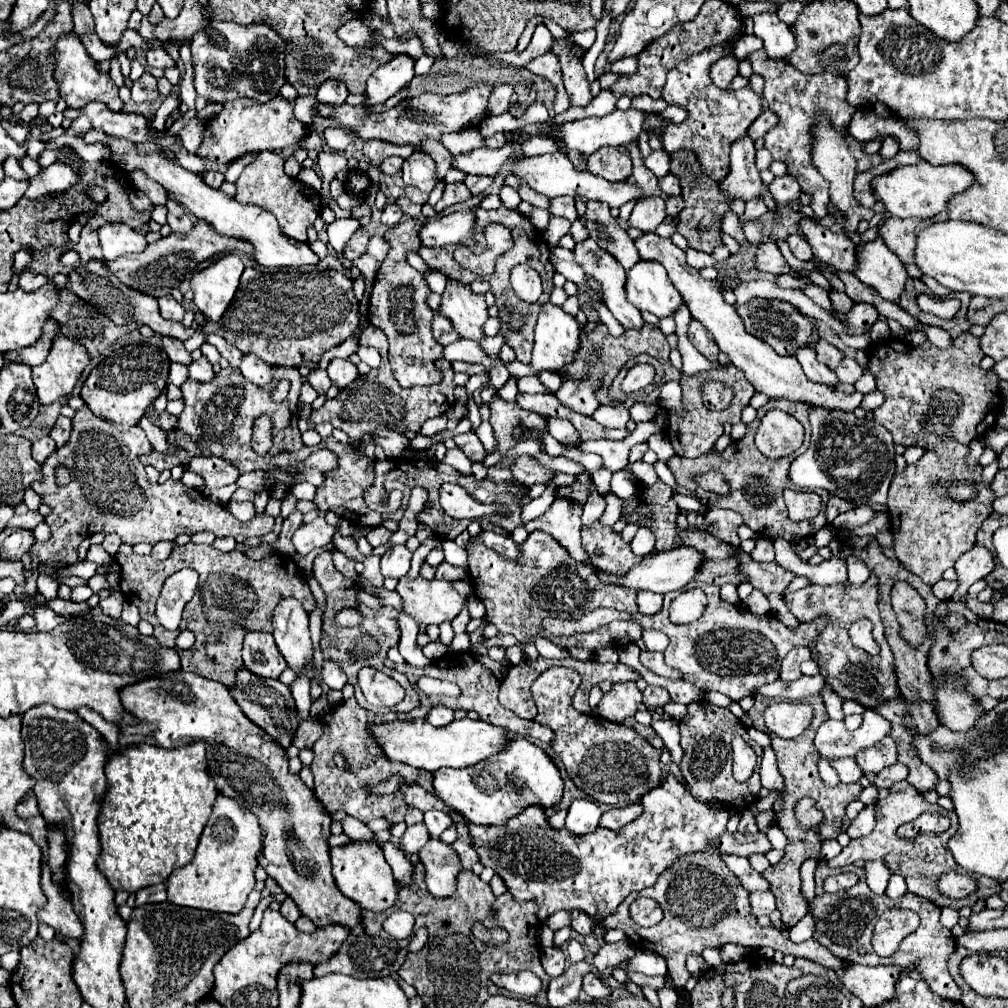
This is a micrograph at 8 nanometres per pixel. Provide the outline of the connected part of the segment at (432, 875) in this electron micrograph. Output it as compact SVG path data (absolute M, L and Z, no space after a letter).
M428 840L418 852L418 862L424 866L424 880L432 896L450 896L456 888L456 872L460 872L460 862L452 846L442 840Z

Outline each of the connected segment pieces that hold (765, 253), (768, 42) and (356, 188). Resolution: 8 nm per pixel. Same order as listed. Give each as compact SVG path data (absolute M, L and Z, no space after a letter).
M762 242L762 244L758 244L752 260L754 260L754 266L758 270L764 270L760 266L766 266L766 272L776 274L776 276L778 274L790 274L792 272L790 264L784 260L782 252L778 250L778 246L774 242Z
M760 12L752 16L754 20L754 36L758 36L764 42L764 50L772 58L784 58L792 48L796 48L796 42L792 40L790 26L784 24L776 12Z
M352 172L350 174L350 178L348 178L348 190L350 192L354 192L354 194L358 194L358 196L362 196L362 194L366 194L368 192L368 188L370 188L370 180L368 180L368 176L366 174L360 174L360 172Z

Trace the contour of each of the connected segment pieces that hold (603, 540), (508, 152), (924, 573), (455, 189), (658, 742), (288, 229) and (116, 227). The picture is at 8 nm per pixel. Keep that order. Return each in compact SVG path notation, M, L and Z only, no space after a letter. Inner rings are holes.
M594 522L590 528L582 528L582 544L598 568L616 576L622 576L632 564L642 560L632 554L630 544L626 544L620 534L614 534L612 528L602 526L600 522Z
M514 142L494 150L494 148L476 148L458 156L452 156L452 168L462 170L466 174L482 174L494 176L504 162L508 162L514 154Z
M944 438L940 444L930 446L918 462L908 464L903 472L896 472L892 478L888 492L888 512L896 558L908 572L920 576L928 586L934 586L942 572L950 568L958 556L972 548L976 542L976 532L992 512L996 494L992 492L990 484L982 480L982 472L974 472L974 468L970 470L966 458L968 446L962 446L954 438ZM974 476L978 476L978 480L972 480ZM952 480L972 480L978 488L978 498L966 504L956 504L942 492L936 496L936 482L944 484Z
M456 182L456 184L446 184L446 190L444 190L444 196L442 200L434 206L436 212L442 212L446 206L452 206L452 204L458 204L458 202L466 202L470 200L470 190L462 184L462 182Z
M628 718L628 720L624 720L622 722L624 726L628 726L628 728L632 728L634 732L638 732L644 740L648 740L654 748L658 748L658 750L662 750L664 748L664 742L662 742L662 738L654 732L654 728L652 726L642 726L642 724L638 724L634 718Z
M258 152L256 160L242 170L240 180L236 180L236 188L238 188L238 194L236 194L238 202L258 204L264 210L270 210L276 216L282 234L286 234L288 238L296 238L300 242L306 242L306 228L310 224L314 224L314 220L318 218L320 196L316 190L304 186L296 178L286 176L284 174L284 160L278 154Z
M106 224L104 228L98 228L98 236L106 260L124 254L138 254L148 246L146 238L126 224Z

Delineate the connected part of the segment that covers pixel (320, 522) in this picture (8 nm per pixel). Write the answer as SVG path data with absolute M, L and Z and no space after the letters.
M318 516L314 522L308 522L308 524L302 522L302 526L292 536L292 544L300 556L306 556L314 548L330 544L334 530L336 530L334 526L326 524L326 520L322 516Z

